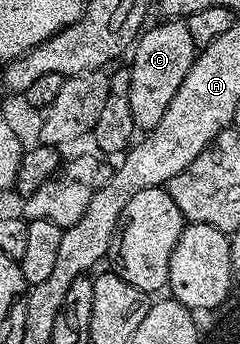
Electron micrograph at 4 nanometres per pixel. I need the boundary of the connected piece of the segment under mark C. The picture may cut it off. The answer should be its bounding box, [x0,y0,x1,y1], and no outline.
[129,20,197,132]

